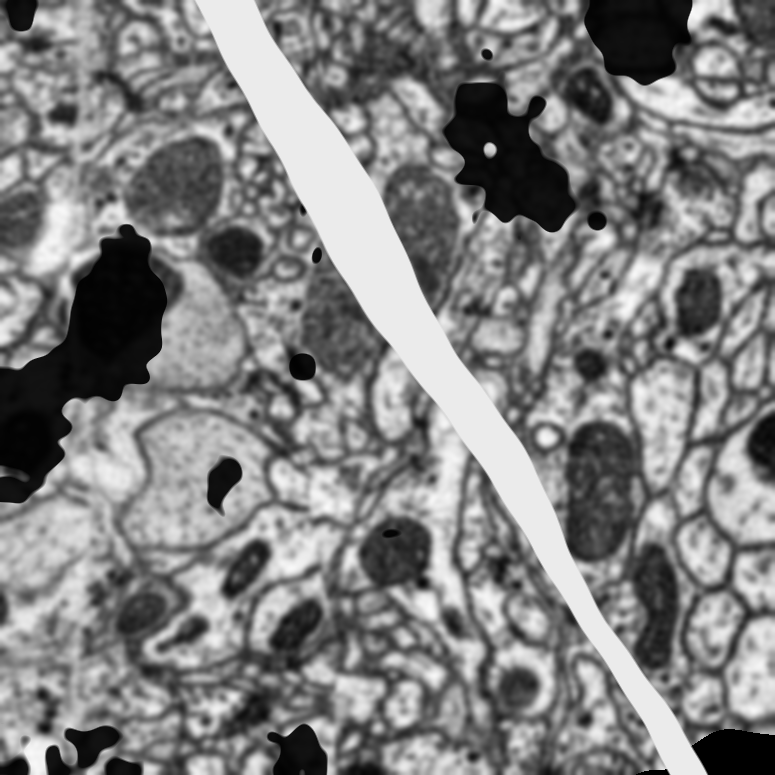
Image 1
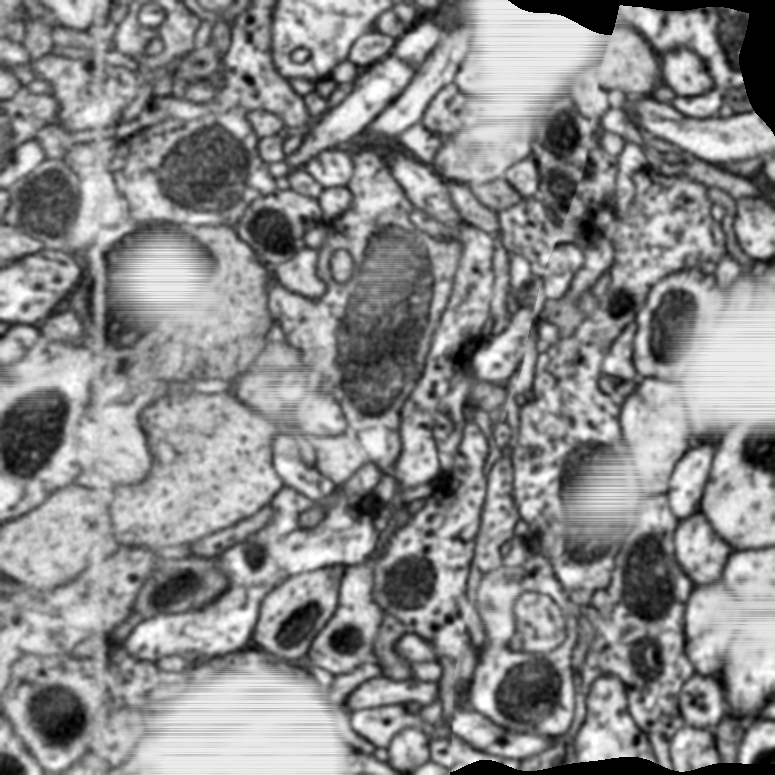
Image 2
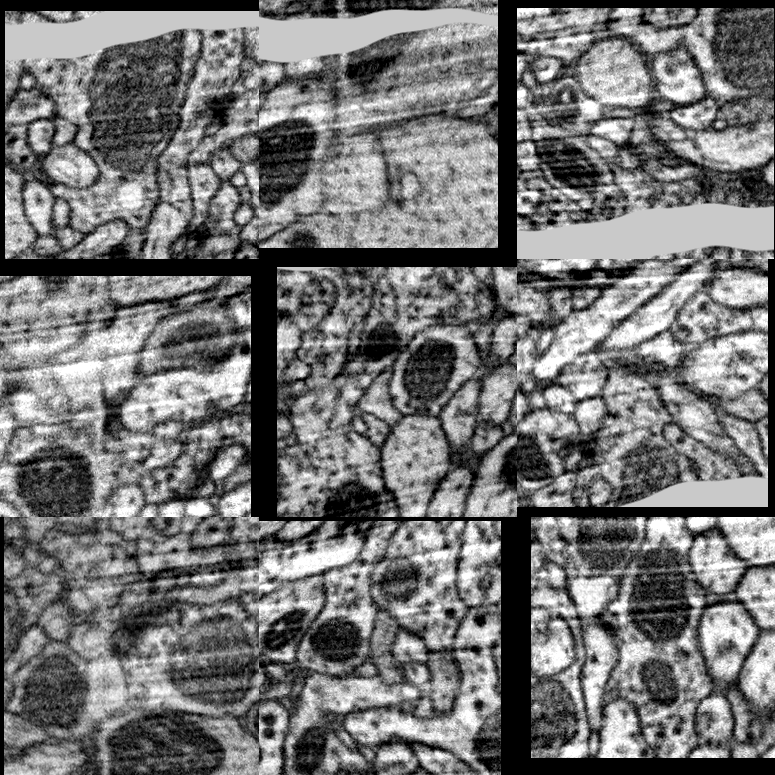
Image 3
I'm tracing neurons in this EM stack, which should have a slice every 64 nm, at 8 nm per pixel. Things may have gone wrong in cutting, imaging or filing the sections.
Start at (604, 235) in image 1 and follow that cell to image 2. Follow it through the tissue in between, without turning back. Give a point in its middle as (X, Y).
(558, 264)

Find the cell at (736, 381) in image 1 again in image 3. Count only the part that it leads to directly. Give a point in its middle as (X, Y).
(499, 390)

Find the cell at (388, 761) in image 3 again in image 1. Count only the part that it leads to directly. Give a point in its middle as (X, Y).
(404, 709)

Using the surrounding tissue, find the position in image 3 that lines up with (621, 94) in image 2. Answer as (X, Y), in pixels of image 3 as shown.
(615, 108)

